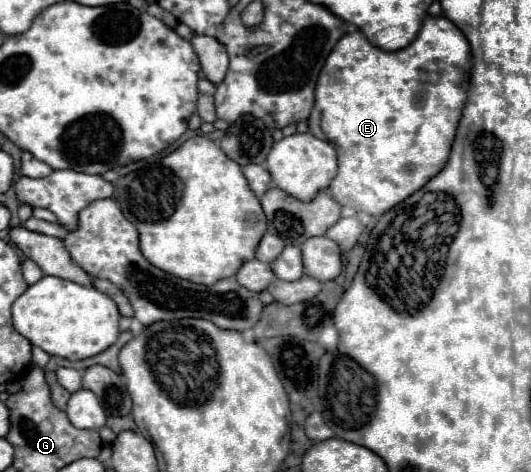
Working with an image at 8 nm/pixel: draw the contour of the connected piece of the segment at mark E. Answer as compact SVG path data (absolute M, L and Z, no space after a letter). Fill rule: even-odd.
M426 17L414 43L392 53L374 47L362 31L348 33L336 43L320 71L308 125L312 135L336 145L338 175L328 191L340 205L382 215L424 187L446 165L468 91L468 75L458 67L470 67L470 45L462 31L446 17Z

